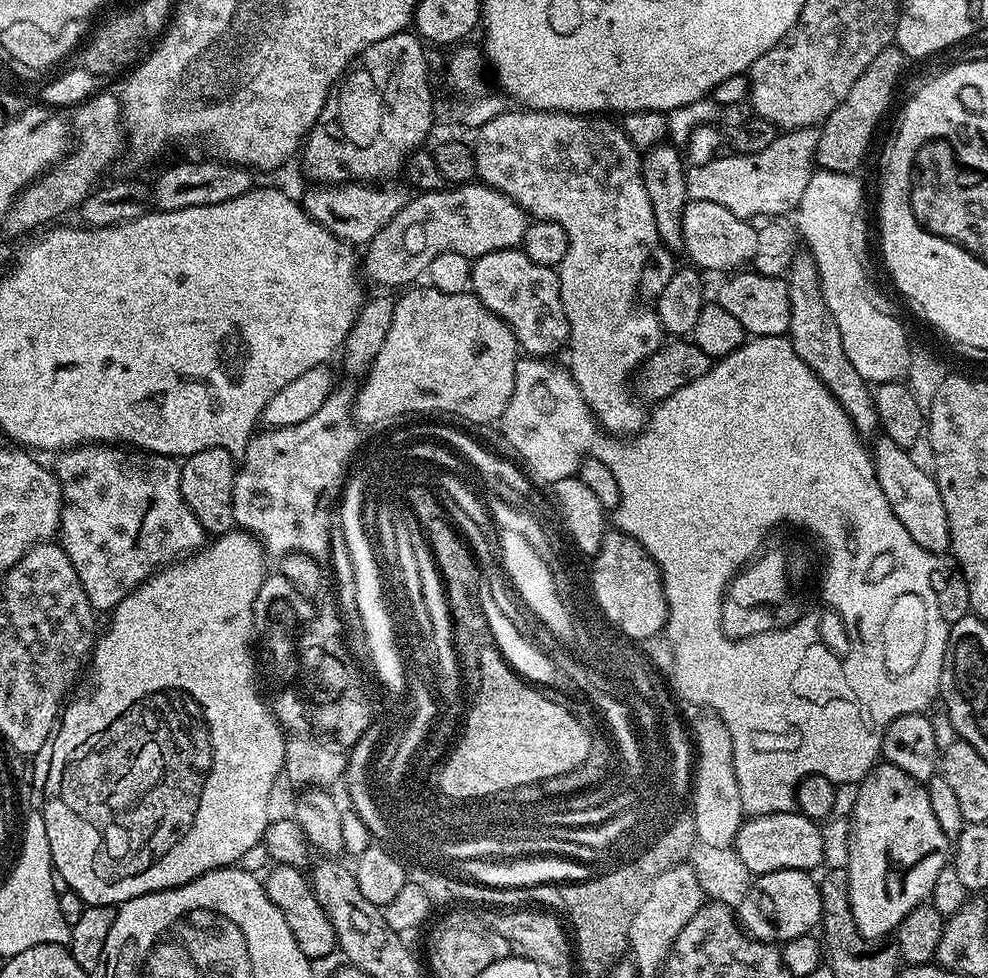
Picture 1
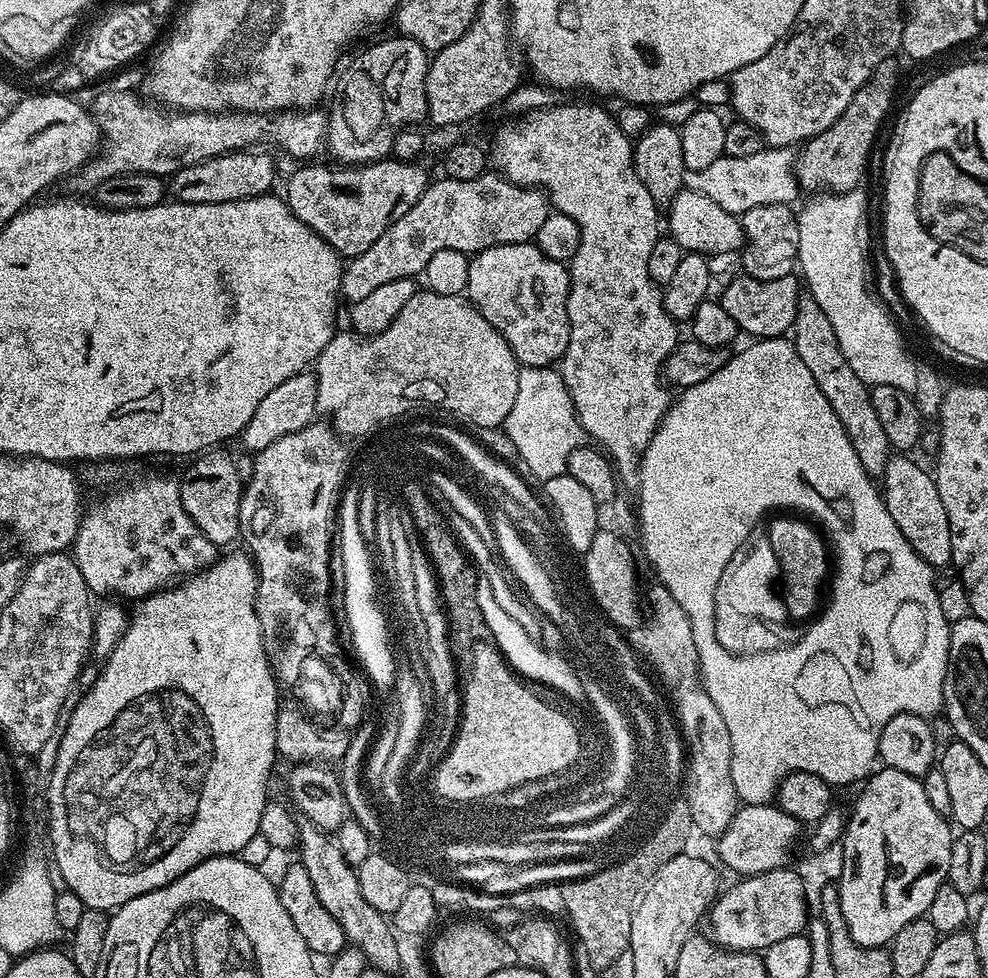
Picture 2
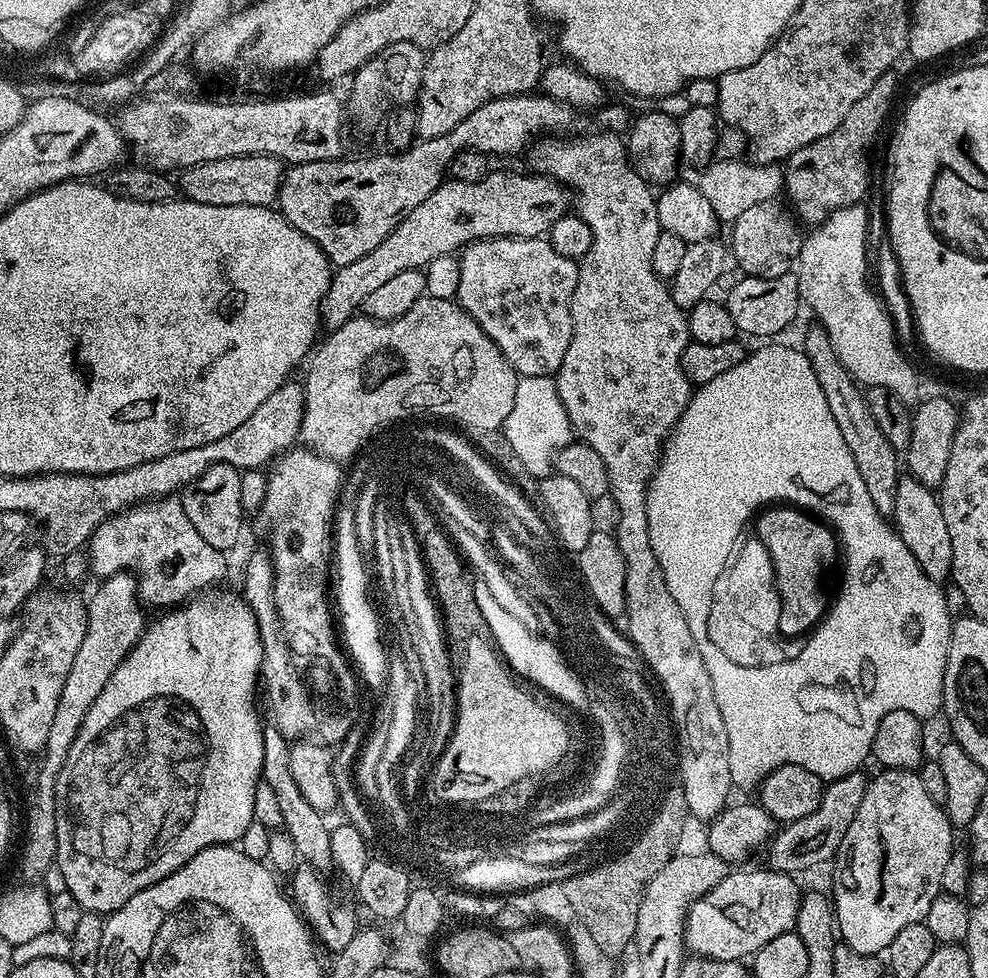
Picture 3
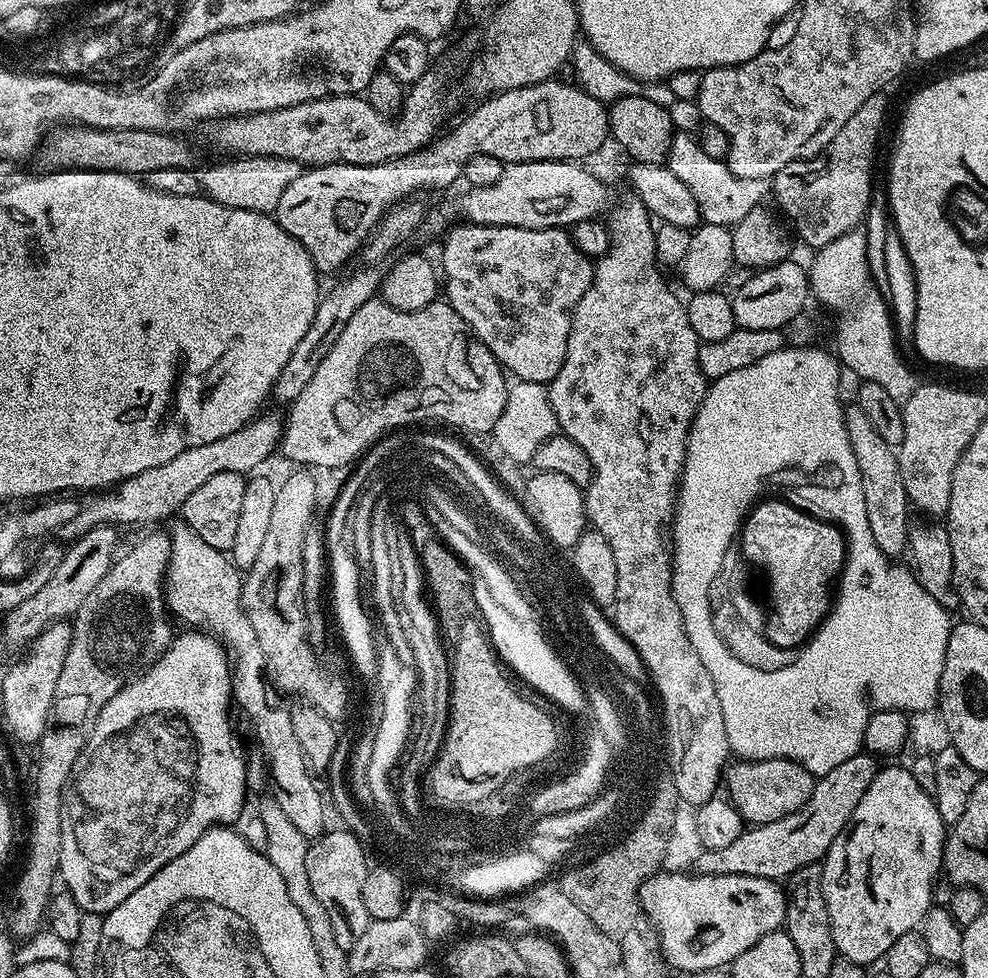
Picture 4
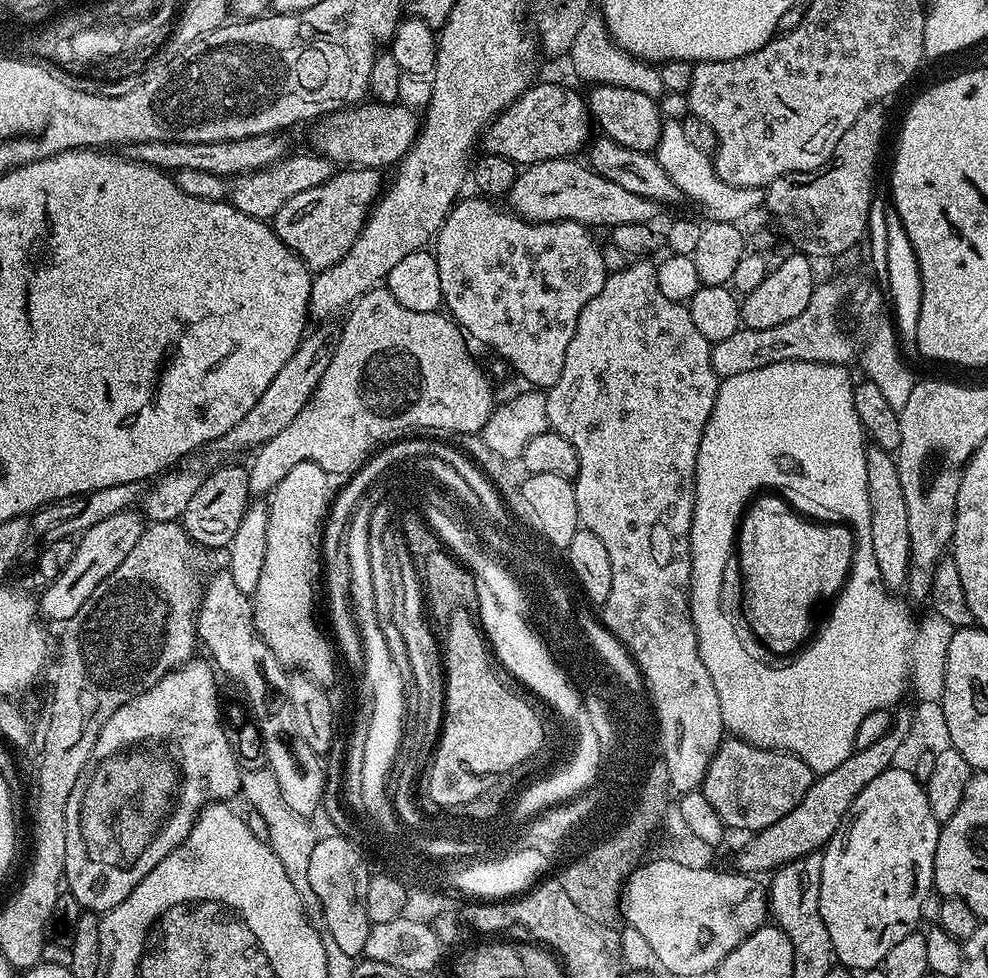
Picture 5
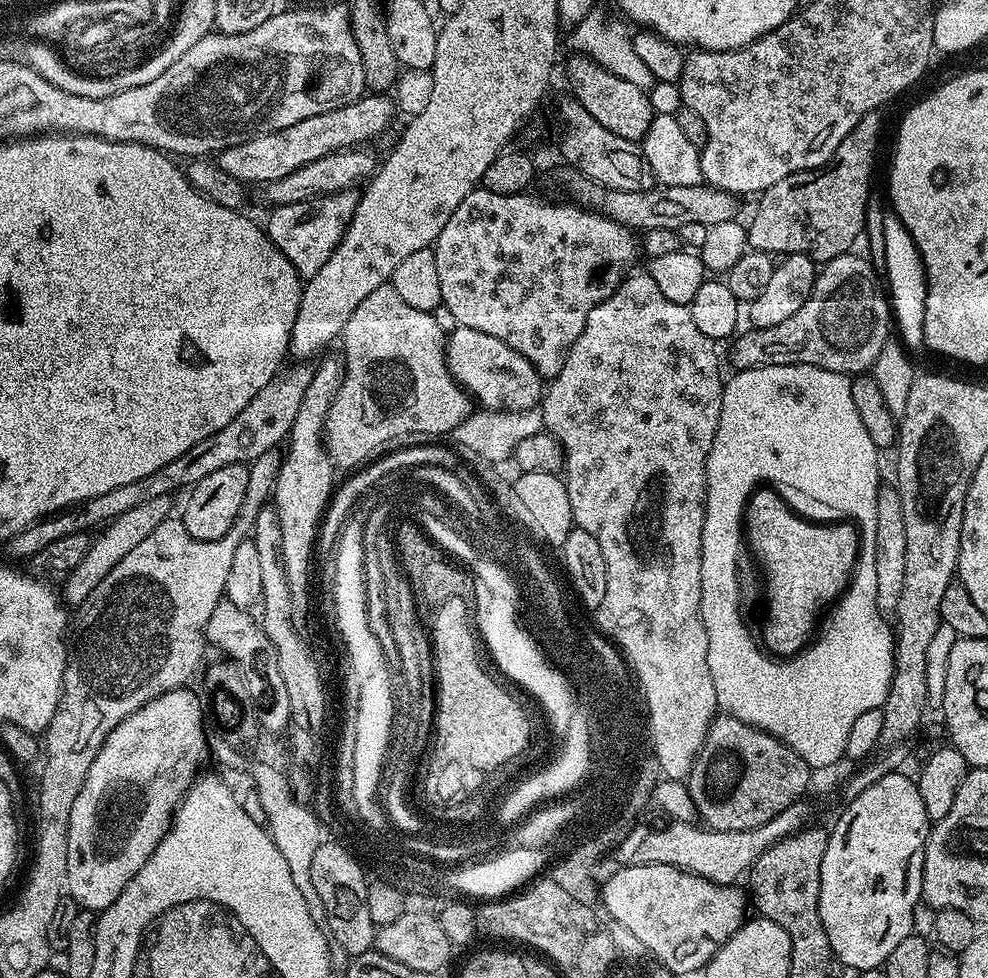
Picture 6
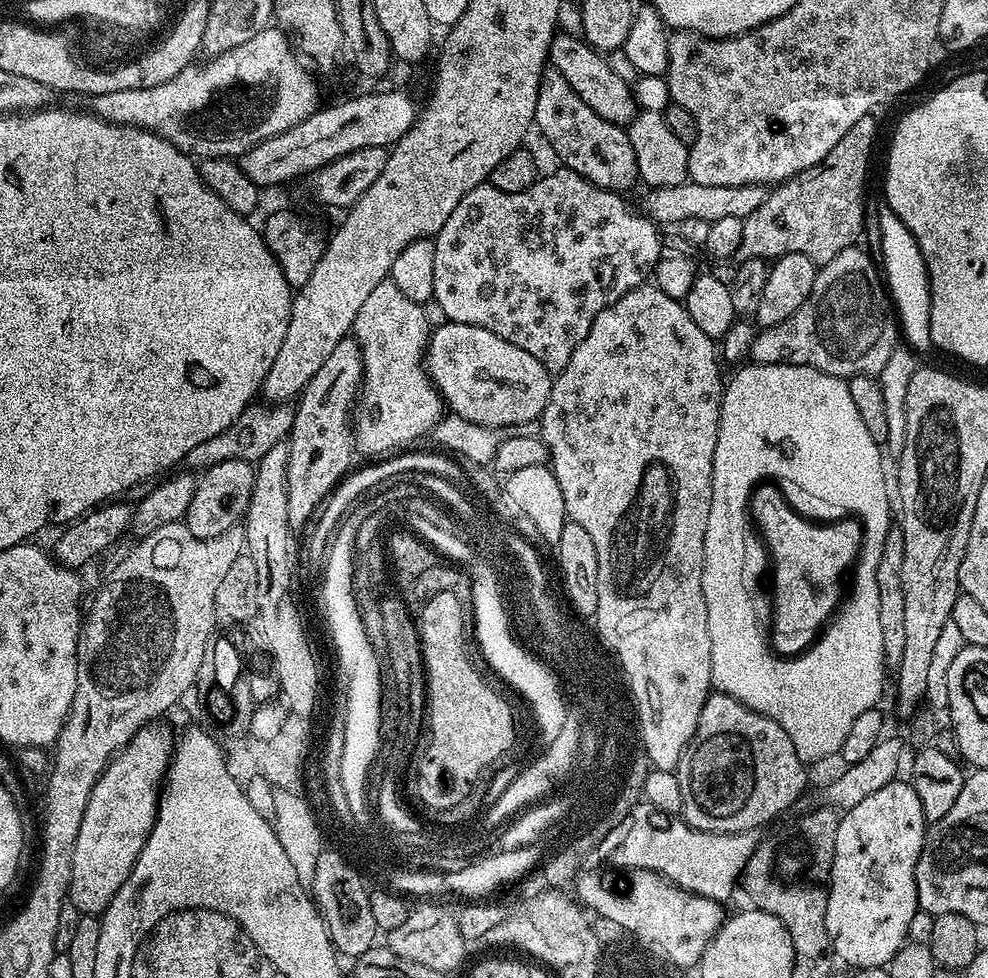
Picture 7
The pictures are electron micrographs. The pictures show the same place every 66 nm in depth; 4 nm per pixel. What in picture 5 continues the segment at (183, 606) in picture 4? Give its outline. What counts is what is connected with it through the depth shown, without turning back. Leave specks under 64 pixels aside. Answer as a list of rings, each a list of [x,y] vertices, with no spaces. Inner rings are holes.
[[[220,570],[217,576],[207,577],[202,588],[200,606],[196,610],[196,635],[199,643],[208,648],[211,661],[217,671],[230,678],[248,700],[249,711],[256,719],[260,708],[268,701],[268,686],[264,676],[272,672],[276,680],[283,681],[285,669],[277,665],[266,642],[258,634],[252,617],[252,601],[249,593],[240,592],[234,586],[234,578],[227,570]]]

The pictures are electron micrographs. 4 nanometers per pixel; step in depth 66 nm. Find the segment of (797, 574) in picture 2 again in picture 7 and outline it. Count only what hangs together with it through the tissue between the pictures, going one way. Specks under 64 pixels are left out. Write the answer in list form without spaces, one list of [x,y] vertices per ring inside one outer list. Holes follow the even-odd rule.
[[[761,482],[752,489],[750,520],[772,555],[770,644],[777,656],[791,658],[812,647],[829,623],[836,603],[837,608],[841,603],[846,577],[862,547],[862,528],[852,518],[840,518],[844,520],[837,524],[811,524],[788,505],[787,498],[776,488],[775,483]]]

